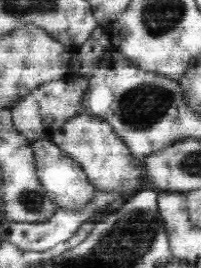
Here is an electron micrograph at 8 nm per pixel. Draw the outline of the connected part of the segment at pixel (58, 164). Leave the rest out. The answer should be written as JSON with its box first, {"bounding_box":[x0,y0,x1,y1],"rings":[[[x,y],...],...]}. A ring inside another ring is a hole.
{"bounding_box":[31,139,97,208],"rings":[[[51,139],[31,141],[31,145],[35,156],[37,175],[46,191],[47,199],[52,200],[58,208],[86,208],[97,190],[88,181],[86,172],[82,170],[81,165],[62,152],[62,149],[58,148],[58,145],[54,144]]]}

